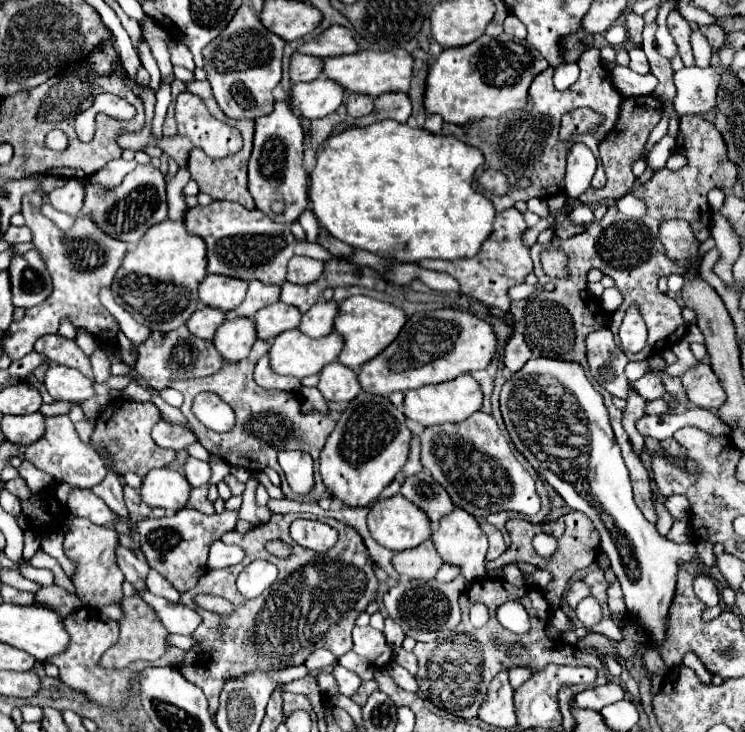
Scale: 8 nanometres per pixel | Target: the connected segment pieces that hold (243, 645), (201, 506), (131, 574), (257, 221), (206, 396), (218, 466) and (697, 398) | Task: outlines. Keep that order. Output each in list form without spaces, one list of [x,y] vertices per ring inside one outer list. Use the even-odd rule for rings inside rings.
[[[273,514],[267,524],[253,528],[249,534],[239,534],[237,530],[225,532],[221,536],[225,544],[237,544],[245,550],[243,562],[227,570],[209,570],[203,578],[199,578],[199,584],[193,590],[187,590],[181,596],[181,602],[189,608],[197,608],[193,600],[197,594],[221,596],[235,606],[235,610],[227,616],[197,608],[197,612],[203,616],[203,624],[193,632],[193,636],[201,640],[201,644],[187,650],[183,662],[177,666],[189,682],[205,692],[211,714],[215,714],[219,692],[223,682],[229,678],[245,676],[255,668],[271,670],[287,666],[285,660],[293,654],[311,654],[317,648],[327,648],[335,652],[337,658],[341,658],[347,650],[351,650],[351,630],[357,616],[377,596],[379,582],[373,572],[371,556],[355,528],[333,518],[323,518],[327,524],[331,524],[331,528],[339,532],[339,540],[327,552],[313,552],[293,544],[293,538],[289,536],[289,524],[295,518],[299,516]],[[275,538],[293,546],[293,554],[289,558],[279,560],[265,550],[265,542]],[[257,558],[277,564],[279,576],[275,584],[271,584],[259,598],[247,600],[237,590],[235,580],[245,568],[245,562],[253,562]],[[219,624],[225,626],[225,632],[219,632]]]
[[[201,486],[201,488],[195,488],[193,492],[191,492],[191,498],[189,498],[189,502],[199,510],[199,512],[203,512],[203,514],[215,514],[215,508],[213,508],[213,504],[211,502],[207,502],[207,486]]]
[[[119,546],[117,548],[117,564],[121,572],[125,574],[125,580],[133,584],[133,588],[145,588],[145,578],[149,574],[149,564],[145,560],[139,560],[133,556],[127,548]]]
[[[215,200],[209,206],[189,208],[185,224],[191,234],[197,234],[207,244],[207,272],[235,276],[241,280],[261,280],[265,284],[283,284],[287,262],[301,254],[315,260],[331,260],[333,256],[319,244],[297,240],[283,224],[275,224],[267,214],[259,210],[247,210],[237,202]]]
[[[199,392],[193,400],[193,414],[205,426],[233,426],[235,414],[233,408],[215,396],[215,392]]]
[[[211,456],[211,462],[209,464],[211,464],[211,470],[213,470],[211,484],[217,484],[219,480],[223,480],[229,474],[229,470],[231,470],[231,466],[225,460],[221,460],[219,456]]]
[[[697,362],[683,374],[683,388],[687,398],[699,408],[719,408],[725,402],[725,392],[719,384],[719,378],[707,362]]]

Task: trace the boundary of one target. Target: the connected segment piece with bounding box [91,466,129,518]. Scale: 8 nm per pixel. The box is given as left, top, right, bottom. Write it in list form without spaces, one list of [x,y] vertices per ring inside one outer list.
[[[107,466],[107,476],[105,480],[99,484],[99,486],[93,486],[91,492],[103,498],[107,502],[107,506],[111,506],[121,518],[127,518],[127,508],[125,508],[125,502],[123,502],[123,486],[121,486],[121,480],[119,476],[113,472],[111,466]]]

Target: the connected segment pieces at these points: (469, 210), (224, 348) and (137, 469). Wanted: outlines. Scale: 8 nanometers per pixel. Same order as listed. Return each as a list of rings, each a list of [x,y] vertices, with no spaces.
[[[383,120],[365,128],[345,128],[329,136],[311,172],[309,198],[321,226],[353,248],[411,264],[423,258],[459,260],[479,254],[495,222],[493,202],[473,190],[475,172],[483,162],[485,156],[479,148],[451,134],[431,134],[423,128],[409,128],[395,120]]]
[[[239,316],[239,320],[225,320],[217,328],[213,344],[225,360],[239,362],[249,356],[249,350],[255,344],[255,340],[255,322],[251,318]]]
[[[111,400],[107,408],[99,414],[95,432],[91,436],[91,444],[97,448],[97,444],[103,444],[109,454],[113,456],[113,468],[117,474],[135,472],[139,476],[145,476],[153,468],[169,466],[177,452],[171,448],[161,448],[151,438],[151,428],[162,420],[161,413],[151,402],[135,402],[135,400]]]

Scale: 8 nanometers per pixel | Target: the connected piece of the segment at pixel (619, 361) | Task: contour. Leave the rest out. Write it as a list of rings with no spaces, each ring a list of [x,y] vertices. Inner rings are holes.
[[[597,330],[587,336],[587,360],[591,376],[613,396],[627,398],[629,382],[625,376],[627,356],[615,344],[611,330]]]

